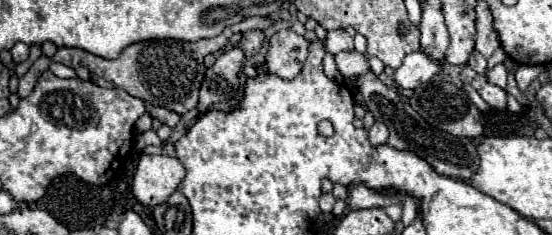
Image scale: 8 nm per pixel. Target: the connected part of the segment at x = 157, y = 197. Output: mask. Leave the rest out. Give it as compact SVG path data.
M142 156L132 180L132 194L144 206L164 204L180 186L186 168L172 156Z

